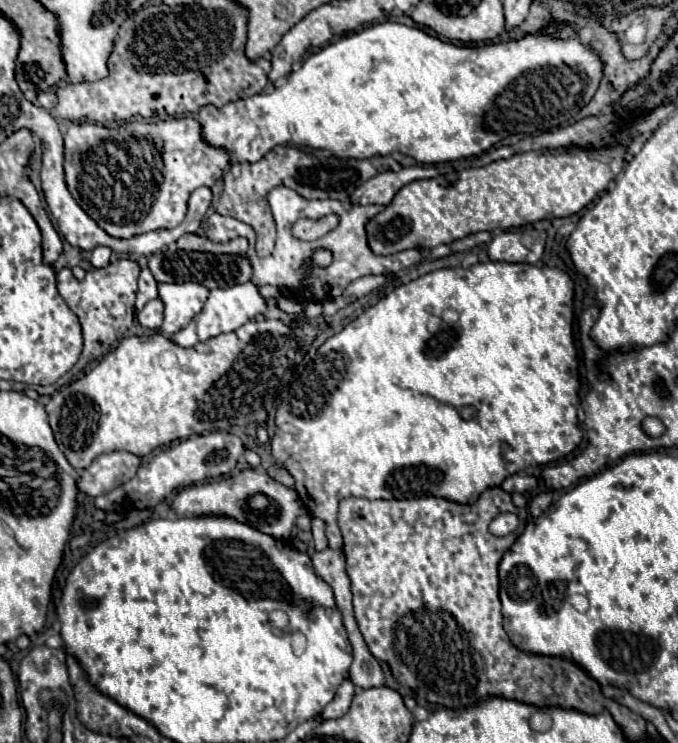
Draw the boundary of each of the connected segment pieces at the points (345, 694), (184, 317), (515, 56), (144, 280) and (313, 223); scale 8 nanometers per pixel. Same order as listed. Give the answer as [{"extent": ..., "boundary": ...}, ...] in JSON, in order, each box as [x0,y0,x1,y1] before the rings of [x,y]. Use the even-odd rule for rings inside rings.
[{"extent":[323,680,355,718],"boundary":[[[345,680],[345,682],[339,686],[339,690],[337,690],[337,694],[335,694],[335,698],[333,698],[333,702],[329,702],[329,704],[325,706],[323,718],[341,718],[343,714],[347,714],[353,696],[355,696],[355,686],[353,686],[351,680]]]},{"extent":[159,282,209,334],"boundary":[[[195,282],[183,284],[159,284],[159,298],[163,302],[163,324],[161,334],[175,334],[185,328],[195,314],[201,312],[209,290]]]},{"extent":[199,22,603,165],"boundary":[[[383,22],[383,24],[369,26],[361,32],[351,32],[347,36],[341,36],[337,42],[331,42],[325,48],[321,48],[317,54],[311,54],[301,64],[301,68],[291,72],[287,82],[283,86],[275,88],[273,92],[241,98],[241,100],[225,104],[223,108],[203,106],[199,110],[199,118],[201,118],[205,140],[211,146],[223,146],[229,152],[229,156],[237,162],[257,162],[261,156],[265,156],[277,144],[295,144],[295,146],[311,146],[311,148],[319,148],[319,150],[329,150],[337,158],[355,158],[355,160],[373,158],[373,156],[387,156],[391,152],[401,152],[401,154],[413,156],[419,164],[430,165],[447,162],[447,160],[457,160],[457,158],[467,158],[467,156],[477,156],[477,154],[489,150],[493,144],[497,144],[505,136],[511,136],[517,132],[537,136],[543,132],[551,132],[551,130],[569,126],[571,120],[575,118],[575,114],[581,110],[581,106],[591,100],[597,84],[601,82],[601,76],[603,76],[603,64],[601,64],[597,52],[591,50],[589,46],[581,44],[577,32],[569,24],[563,24],[559,28],[551,26],[551,28],[541,30],[539,34],[527,34],[515,42],[487,44],[487,46],[477,46],[477,48],[459,48],[459,46],[443,42],[435,36],[429,36],[427,32],[423,32],[419,28],[409,28],[409,26],[395,24],[395,22]]]},{"extent":[135,268,157,310],"boundary":[[[149,268],[141,270],[139,274],[139,290],[137,290],[137,302],[135,302],[135,308],[141,310],[149,300],[157,298],[157,282],[151,274]]]},{"extent":[299,216,339,240],"boundary":[[[327,216],[319,220],[299,220],[299,240],[317,240],[325,236],[339,224],[337,216]]]}]

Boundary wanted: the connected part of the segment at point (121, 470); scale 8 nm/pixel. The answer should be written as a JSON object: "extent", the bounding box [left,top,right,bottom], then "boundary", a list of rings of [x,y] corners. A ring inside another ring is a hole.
{"extent":[77,452,141,496],"boundary":[[[109,452],[93,460],[93,464],[79,472],[77,488],[87,496],[101,496],[125,484],[137,472],[141,458],[129,452]]]}

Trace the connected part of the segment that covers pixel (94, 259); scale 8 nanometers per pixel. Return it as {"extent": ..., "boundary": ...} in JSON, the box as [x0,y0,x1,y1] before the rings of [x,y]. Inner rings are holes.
{"extent":[91,246,111,268],"boundary":[[[97,246],[91,252],[91,264],[93,264],[93,268],[105,268],[109,264],[109,258],[111,258],[111,250],[105,248],[105,246]]]}

